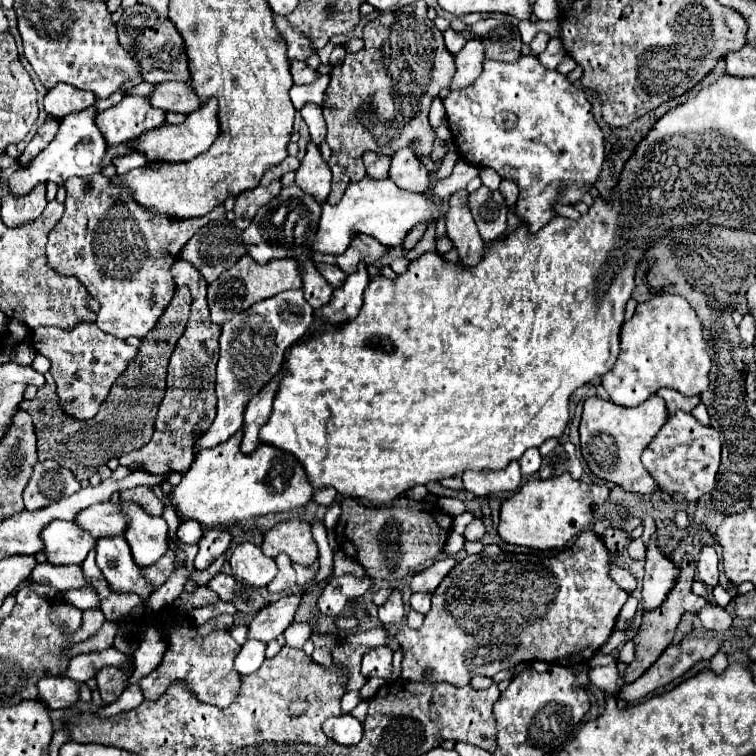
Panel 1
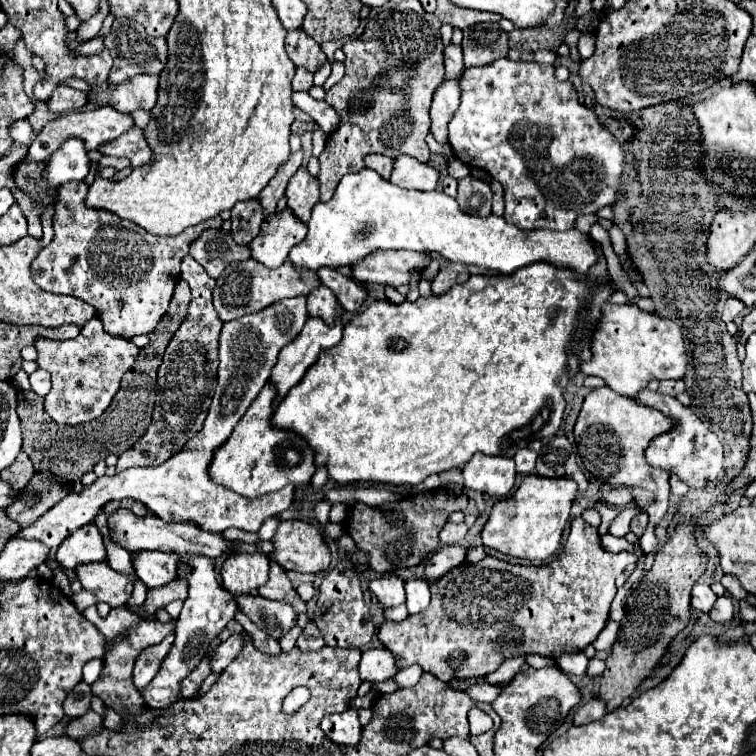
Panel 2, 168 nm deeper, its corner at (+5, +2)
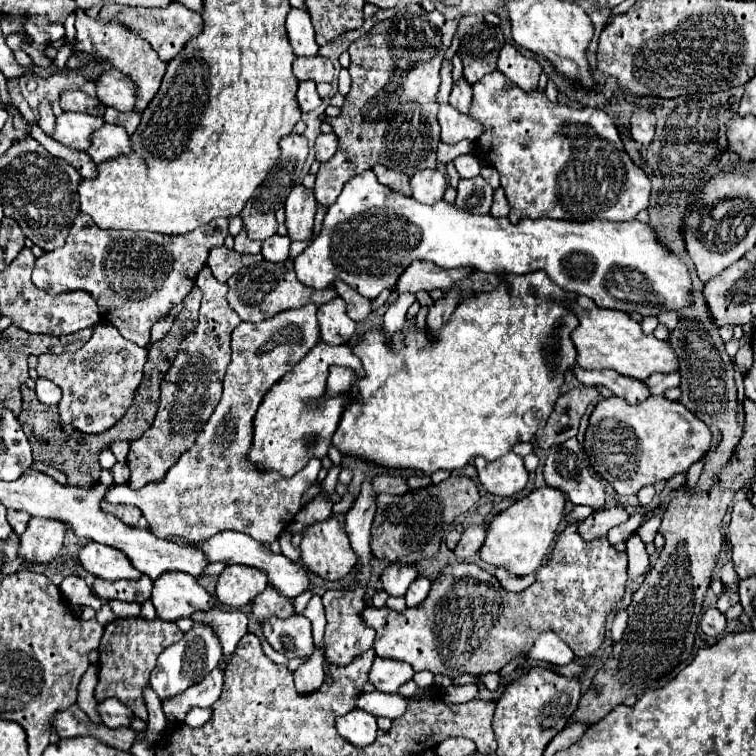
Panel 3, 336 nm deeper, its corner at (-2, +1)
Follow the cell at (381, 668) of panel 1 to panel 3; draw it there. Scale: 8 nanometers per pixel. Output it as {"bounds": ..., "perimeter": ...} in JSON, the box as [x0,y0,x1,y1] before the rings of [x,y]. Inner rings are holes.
{"bounds":[369,657,413,693],"perimeter":[[[377,657],[369,671],[369,681],[375,685],[377,691],[397,693],[403,683],[413,679],[413,673],[413,667],[409,667],[407,663]]]}

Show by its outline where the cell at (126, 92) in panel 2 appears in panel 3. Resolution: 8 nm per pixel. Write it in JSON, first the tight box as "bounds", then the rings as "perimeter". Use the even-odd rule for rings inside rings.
{"bounds":[97,71,135,111],"perimeter":[[[103,71],[97,77],[97,99],[117,111],[131,111],[135,105],[135,85],[119,71]]]}

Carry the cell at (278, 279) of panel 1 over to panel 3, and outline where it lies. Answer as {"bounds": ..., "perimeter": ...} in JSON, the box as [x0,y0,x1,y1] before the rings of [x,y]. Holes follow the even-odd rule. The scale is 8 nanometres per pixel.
{"bounds":[227,261,337,323],"perimeter":[[[261,261],[261,263],[257,263],[255,269],[237,271],[237,275],[233,275],[227,281],[227,287],[229,287],[229,293],[227,293],[229,305],[243,321],[251,321],[251,323],[265,321],[281,311],[297,309],[307,303],[313,303],[319,307],[323,303],[329,303],[333,297],[337,297],[337,291],[331,287],[325,291],[313,291],[313,289],[305,287],[303,283],[299,283],[299,279],[295,277],[295,271],[293,271],[293,261],[285,261],[285,263]]]}

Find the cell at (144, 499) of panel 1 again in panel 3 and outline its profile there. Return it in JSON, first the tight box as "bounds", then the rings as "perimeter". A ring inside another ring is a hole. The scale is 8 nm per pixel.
{"bounds":[101,503,141,527],"perimeter":[[[101,503],[101,509],[105,513],[111,513],[111,515],[117,515],[117,519],[121,519],[121,523],[129,525],[129,527],[135,527],[137,521],[141,519],[141,511],[133,505],[113,505],[113,503]]]}

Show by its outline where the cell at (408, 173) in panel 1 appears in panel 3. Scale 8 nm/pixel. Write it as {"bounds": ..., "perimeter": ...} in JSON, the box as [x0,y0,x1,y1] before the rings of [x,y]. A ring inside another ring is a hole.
{"bounds":[411,169,447,205],"perimeter":[[[425,169],[425,171],[417,171],[411,177],[411,189],[413,189],[413,199],[433,205],[443,199],[447,181],[443,173],[439,173],[437,169]]]}

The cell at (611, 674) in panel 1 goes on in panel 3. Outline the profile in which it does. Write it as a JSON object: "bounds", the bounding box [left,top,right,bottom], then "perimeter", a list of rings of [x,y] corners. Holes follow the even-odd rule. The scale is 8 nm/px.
{"bounds":[529,633,575,665],"perimeter":[[[543,633],[541,639],[537,639],[533,649],[529,651],[529,657],[535,659],[535,661],[557,663],[557,665],[567,665],[567,663],[571,663],[575,659],[569,645],[565,641],[561,641],[553,633]]]}

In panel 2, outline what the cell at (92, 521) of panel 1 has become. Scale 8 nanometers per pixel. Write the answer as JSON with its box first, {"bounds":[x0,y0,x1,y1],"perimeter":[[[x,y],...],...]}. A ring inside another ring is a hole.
{"bounds":[108,510,230,558],"perimeter":[[[116,510],[112,516],[108,516],[108,534],[110,540],[130,552],[138,550],[162,550],[162,552],[176,552],[178,556],[182,554],[204,554],[210,558],[218,558],[230,550],[230,542],[224,540],[220,534],[214,532],[204,532],[192,524],[168,524],[156,516],[136,516],[130,510]]]}

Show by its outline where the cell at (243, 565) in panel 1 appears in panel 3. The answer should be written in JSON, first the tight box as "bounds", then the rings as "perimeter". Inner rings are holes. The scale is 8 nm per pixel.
{"bounds":[215,565,267,609],"perimeter":[[[229,565],[217,579],[215,595],[223,605],[239,609],[249,605],[265,587],[267,579],[263,571],[257,571],[253,567]]]}

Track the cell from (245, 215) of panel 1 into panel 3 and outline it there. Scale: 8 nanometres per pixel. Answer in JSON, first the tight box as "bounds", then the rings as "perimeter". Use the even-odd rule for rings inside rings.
{"bounds":[235,231,261,253],"perimeter":[[[241,231],[241,233],[235,237],[235,251],[237,251],[237,253],[261,253],[261,241],[247,239],[245,235],[247,235],[247,233]]]}

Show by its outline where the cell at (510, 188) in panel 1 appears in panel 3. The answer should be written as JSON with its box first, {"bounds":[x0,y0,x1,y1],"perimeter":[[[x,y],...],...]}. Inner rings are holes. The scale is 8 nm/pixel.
{"bounds":[489,187,509,217],"perimeter":[[[501,187],[495,189],[495,193],[493,193],[493,205],[491,205],[489,213],[493,217],[507,217],[507,213],[509,213],[509,203],[507,203],[505,193],[503,193]]]}

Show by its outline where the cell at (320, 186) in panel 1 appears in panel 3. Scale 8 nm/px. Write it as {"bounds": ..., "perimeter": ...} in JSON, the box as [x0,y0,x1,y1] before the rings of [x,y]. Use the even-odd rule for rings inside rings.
{"bounds":[285,187,317,241],"perimeter":[[[293,187],[285,201],[285,227],[291,241],[309,241],[313,237],[313,217],[317,201],[311,189]]]}

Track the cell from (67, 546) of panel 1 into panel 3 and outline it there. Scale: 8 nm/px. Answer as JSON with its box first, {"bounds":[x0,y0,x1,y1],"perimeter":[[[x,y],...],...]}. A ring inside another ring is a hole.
{"bounds":[79,541,141,581],"perimeter":[[[89,541],[79,551],[79,561],[91,575],[101,577],[105,581],[141,579],[141,571],[137,571],[121,551],[117,551],[109,545],[99,545],[99,543]]]}

